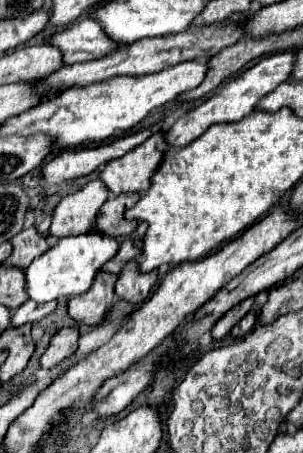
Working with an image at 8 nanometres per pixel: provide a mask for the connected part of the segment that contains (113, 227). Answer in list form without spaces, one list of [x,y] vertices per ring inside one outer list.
[[[118,194],[116,198],[110,196],[106,204],[100,208],[96,216],[96,230],[114,238],[128,236],[132,230],[136,230],[138,222],[136,220],[126,220],[124,212],[132,208],[140,200],[140,194]]]

